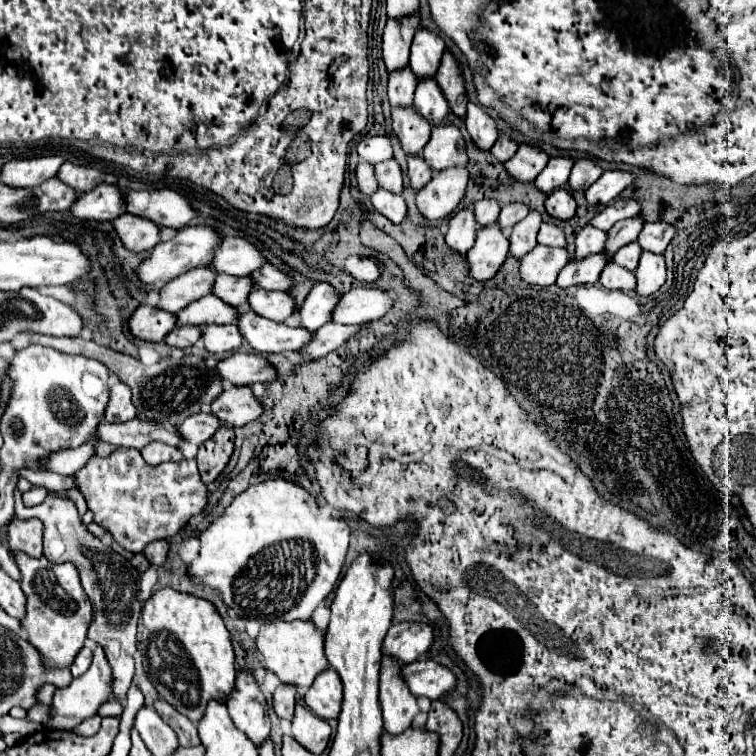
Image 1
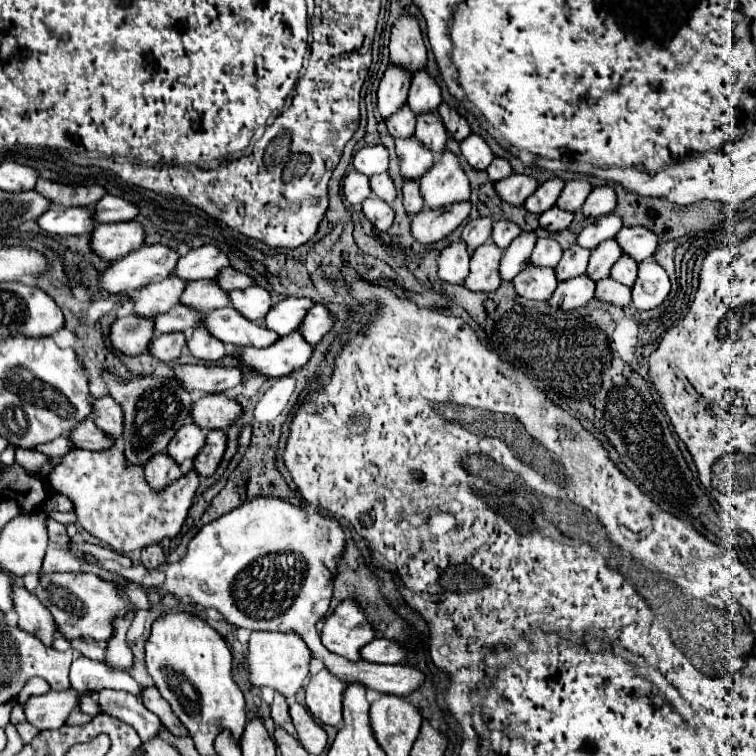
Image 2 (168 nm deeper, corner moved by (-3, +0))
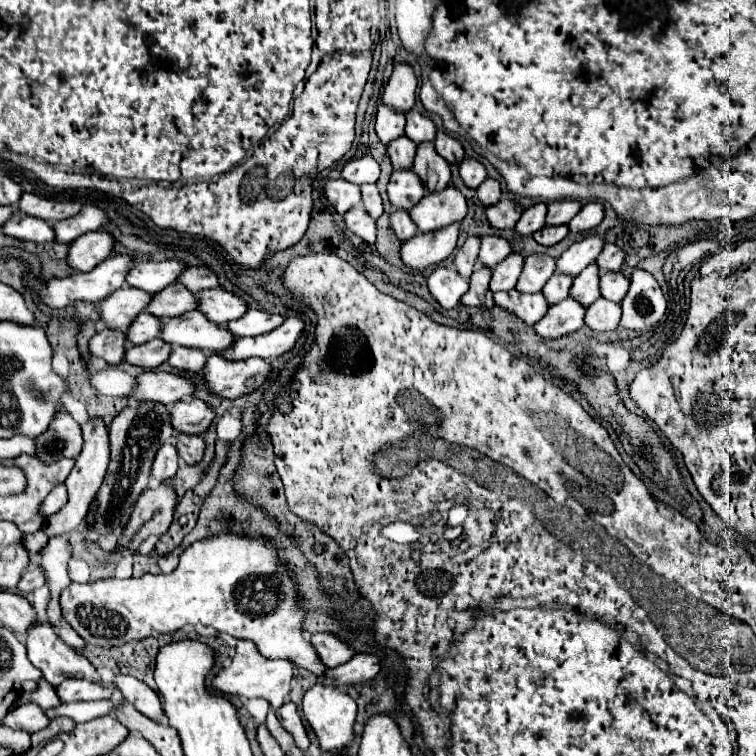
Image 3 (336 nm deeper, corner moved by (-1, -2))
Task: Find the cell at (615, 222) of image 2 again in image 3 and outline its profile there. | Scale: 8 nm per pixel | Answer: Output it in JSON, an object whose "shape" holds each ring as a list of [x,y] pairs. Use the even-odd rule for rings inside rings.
{"shape":[[[599,234],[585,236],[583,240],[571,244],[559,258],[557,258],[557,270],[563,274],[577,276],[587,264],[595,262],[599,252],[603,250],[605,240]]]}

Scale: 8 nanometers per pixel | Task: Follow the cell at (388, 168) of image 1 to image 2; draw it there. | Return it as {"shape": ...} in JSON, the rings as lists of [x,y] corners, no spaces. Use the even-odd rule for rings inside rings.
{"shape":[[[387,172],[375,174],[375,176],[371,178],[371,190],[373,190],[373,194],[375,194],[377,198],[381,198],[383,202],[393,202],[395,196],[397,196],[395,184],[393,184],[393,180],[389,178]]]}

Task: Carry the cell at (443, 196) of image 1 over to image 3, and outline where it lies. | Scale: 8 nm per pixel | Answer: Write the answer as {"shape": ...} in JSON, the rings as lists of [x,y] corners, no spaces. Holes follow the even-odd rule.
{"shape":[[[455,222],[435,232],[417,232],[415,238],[407,240],[401,246],[403,262],[411,268],[423,270],[431,264],[439,264],[441,260],[445,260],[457,246],[459,224],[461,222]]]}

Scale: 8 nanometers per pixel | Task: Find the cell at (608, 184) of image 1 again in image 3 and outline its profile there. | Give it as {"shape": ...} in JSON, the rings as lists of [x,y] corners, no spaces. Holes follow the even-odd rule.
{"shape":[[[589,202],[589,204],[585,204],[585,206],[579,210],[579,214],[569,222],[569,230],[571,230],[573,234],[591,230],[591,228],[595,228],[595,226],[603,220],[603,216],[605,216],[603,204],[599,204],[599,202]]]}

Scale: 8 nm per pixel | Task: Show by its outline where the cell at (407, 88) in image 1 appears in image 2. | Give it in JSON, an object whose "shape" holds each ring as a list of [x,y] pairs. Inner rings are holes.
{"shape":[[[403,106],[401,112],[397,112],[387,120],[387,130],[393,138],[411,138],[413,126],[415,126],[415,116],[409,110],[409,106]]]}

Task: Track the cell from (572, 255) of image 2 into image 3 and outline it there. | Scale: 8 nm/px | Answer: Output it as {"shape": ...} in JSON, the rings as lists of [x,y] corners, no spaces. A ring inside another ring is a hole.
{"shape":[[[555,272],[555,274],[549,278],[549,282],[543,286],[541,292],[545,294],[545,298],[547,298],[549,304],[557,304],[559,300],[563,300],[563,298],[569,296],[571,284],[573,284],[573,276]]]}

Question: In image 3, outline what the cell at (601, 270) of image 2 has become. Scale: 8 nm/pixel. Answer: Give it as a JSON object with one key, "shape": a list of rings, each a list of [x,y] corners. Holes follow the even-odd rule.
{"shape":[[[593,262],[589,264],[573,282],[571,288],[571,296],[575,296],[575,300],[579,300],[583,306],[589,306],[591,302],[595,302],[601,296],[599,290],[599,266]]]}

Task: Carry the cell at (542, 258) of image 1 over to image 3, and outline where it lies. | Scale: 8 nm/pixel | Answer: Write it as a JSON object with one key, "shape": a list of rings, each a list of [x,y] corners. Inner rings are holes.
{"shape":[[[513,288],[513,290],[495,292],[493,298],[495,298],[495,304],[499,304],[501,308],[507,308],[527,324],[535,324],[547,312],[547,300],[543,298],[543,292],[523,294]]]}

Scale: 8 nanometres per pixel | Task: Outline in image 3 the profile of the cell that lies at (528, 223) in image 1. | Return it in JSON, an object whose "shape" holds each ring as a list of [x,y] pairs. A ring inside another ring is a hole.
{"shape":[[[511,252],[499,266],[493,268],[493,278],[491,278],[491,290],[511,290],[515,288],[519,280],[519,272],[523,270],[525,256],[521,252]]]}

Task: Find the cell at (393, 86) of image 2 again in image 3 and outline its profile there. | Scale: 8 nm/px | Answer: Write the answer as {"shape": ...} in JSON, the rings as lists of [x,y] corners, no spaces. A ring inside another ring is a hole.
{"shape":[[[379,104],[377,108],[377,122],[375,122],[375,132],[383,144],[389,144],[397,136],[405,134],[405,114],[395,112],[387,104]]]}

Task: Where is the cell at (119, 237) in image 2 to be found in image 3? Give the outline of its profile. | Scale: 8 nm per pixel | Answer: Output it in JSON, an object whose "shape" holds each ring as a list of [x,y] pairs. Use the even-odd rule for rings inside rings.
{"shape":[[[95,230],[79,236],[71,242],[67,262],[79,272],[89,272],[103,260],[111,256],[115,248],[115,238],[107,230]]]}

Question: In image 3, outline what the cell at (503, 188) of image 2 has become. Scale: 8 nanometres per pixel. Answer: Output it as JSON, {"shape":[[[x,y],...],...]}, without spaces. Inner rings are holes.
{"shape":[[[501,198],[499,202],[495,202],[487,208],[487,218],[489,218],[489,224],[495,228],[501,228],[501,230],[515,228],[521,212],[523,212],[523,208],[519,206],[517,200]]]}

